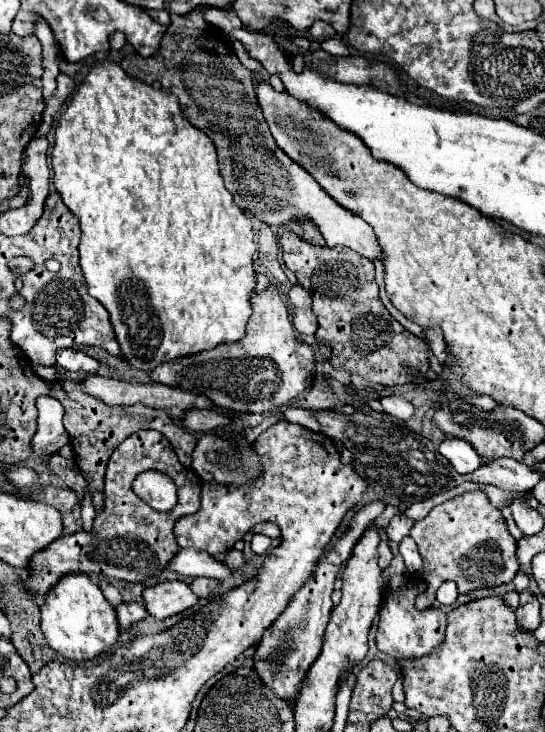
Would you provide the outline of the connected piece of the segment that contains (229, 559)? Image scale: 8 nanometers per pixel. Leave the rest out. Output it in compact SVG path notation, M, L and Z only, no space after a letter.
M232 549L232 551L228 551L228 555L226 555L224 563L226 563L228 567L232 567L232 569L238 569L238 567L242 567L242 565L246 563L246 557L244 557L244 553L242 553L242 551Z

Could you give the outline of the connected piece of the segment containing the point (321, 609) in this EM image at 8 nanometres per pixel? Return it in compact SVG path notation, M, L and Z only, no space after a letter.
M374 501L374 503L368 503L362 511L356 513L356 517L350 525L350 531L344 537L338 539L338 543L332 547L330 553L326 553L322 557L314 577L296 593L296 597L292 597L292 601L286 607L286 611L282 613L280 621L274 621L274 625L270 629L266 629L266 635L258 643L258 649L254 653L254 669L258 669L260 677L266 681L266 685L270 689L274 689L274 693L278 693L278 697L282 697L286 701L292 699L294 693L296 693L298 683L306 677L306 671L314 663L314 657L318 657L320 645L322 645L322 635L324 635L324 629L328 625L330 611L332 611L330 593L334 591L336 575L338 575L342 563L350 557L352 547L356 545L360 535L368 529L368 525L382 511L384 511L384 503Z

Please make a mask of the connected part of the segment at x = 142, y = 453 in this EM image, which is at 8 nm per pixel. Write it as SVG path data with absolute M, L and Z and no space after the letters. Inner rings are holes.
M138 431L130 435L126 441L118 445L118 449L112 453L106 469L106 509L96 515L94 529L82 531L74 535L62 535L46 553L40 553L34 557L34 573L32 583L20 583L22 587L28 587L36 593L46 593L50 587L54 587L62 575L66 573L104 573L114 579L132 581L132 583L144 583L146 579L166 571L172 557L178 553L178 543L174 537L174 521L182 515L196 513L200 509L200 489L202 481L192 471L180 465L170 441L158 431ZM156 469L160 473L166 473L172 477L172 481L178 487L178 503L168 513L158 513L152 507L148 507L134 491L132 481L138 473Z

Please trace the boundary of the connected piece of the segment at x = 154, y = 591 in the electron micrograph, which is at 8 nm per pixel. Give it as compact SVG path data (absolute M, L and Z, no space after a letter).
M164 581L144 591L146 611L156 619L168 619L198 603L198 595L184 581Z

